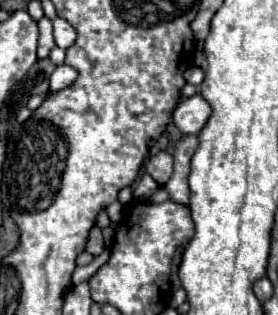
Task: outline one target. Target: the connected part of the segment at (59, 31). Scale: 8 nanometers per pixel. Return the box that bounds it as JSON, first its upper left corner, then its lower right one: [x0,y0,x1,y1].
[53,18,77,50]

